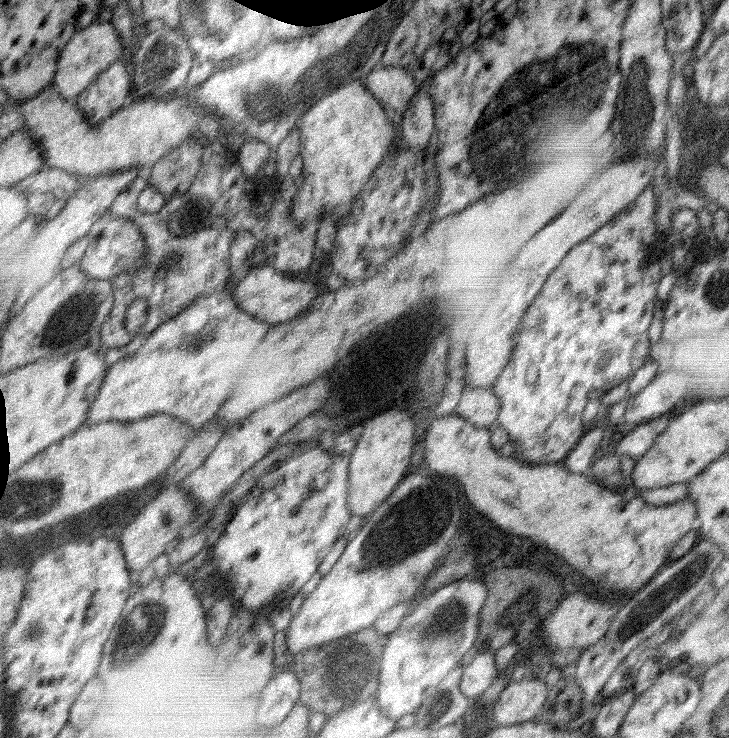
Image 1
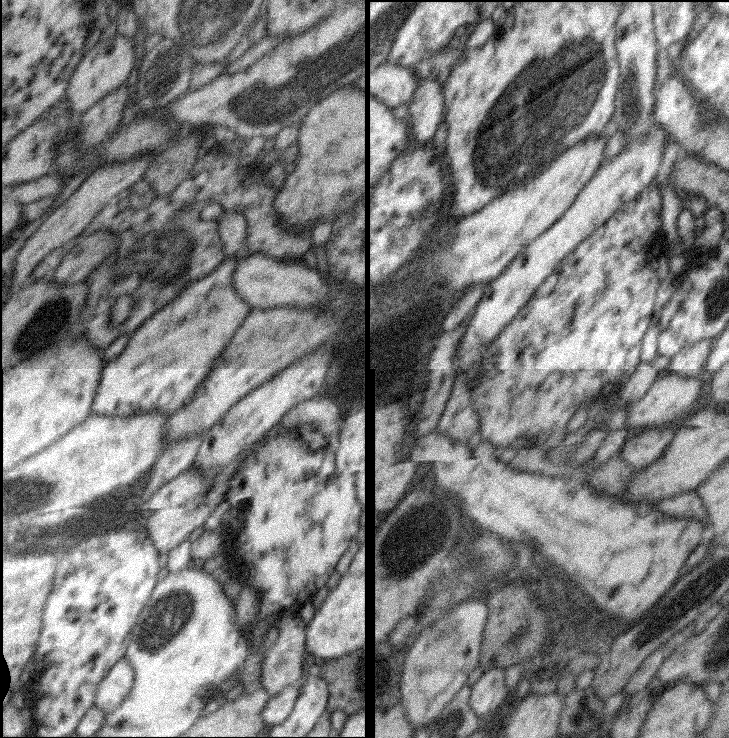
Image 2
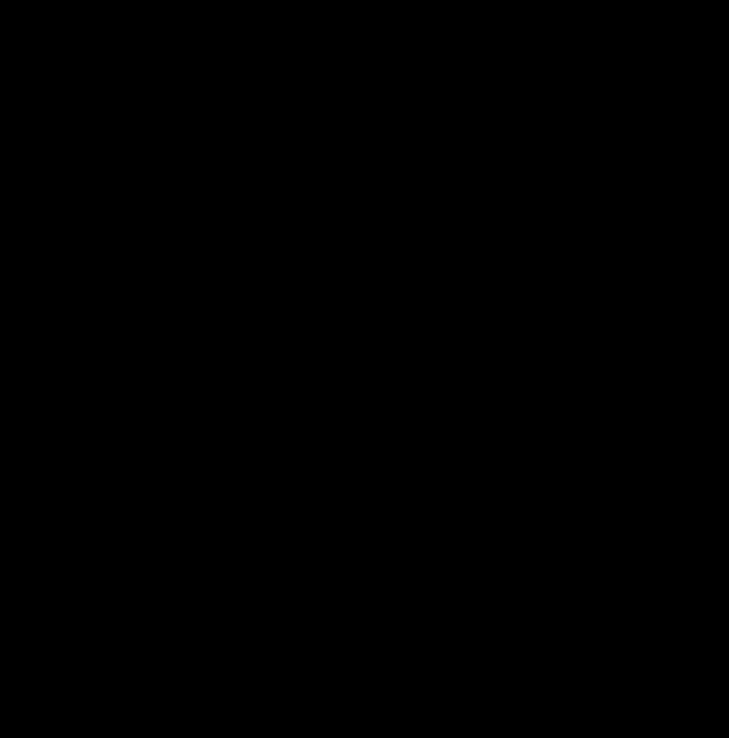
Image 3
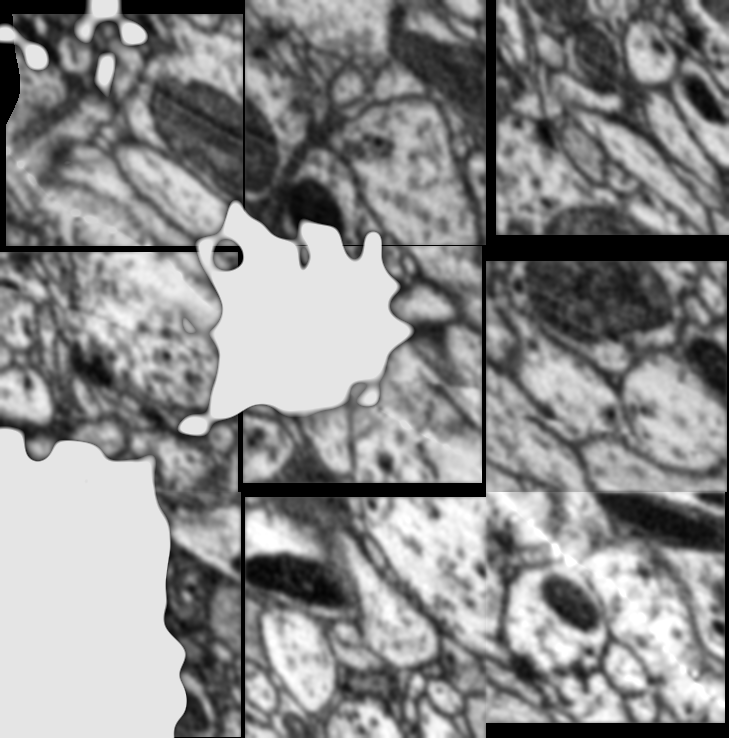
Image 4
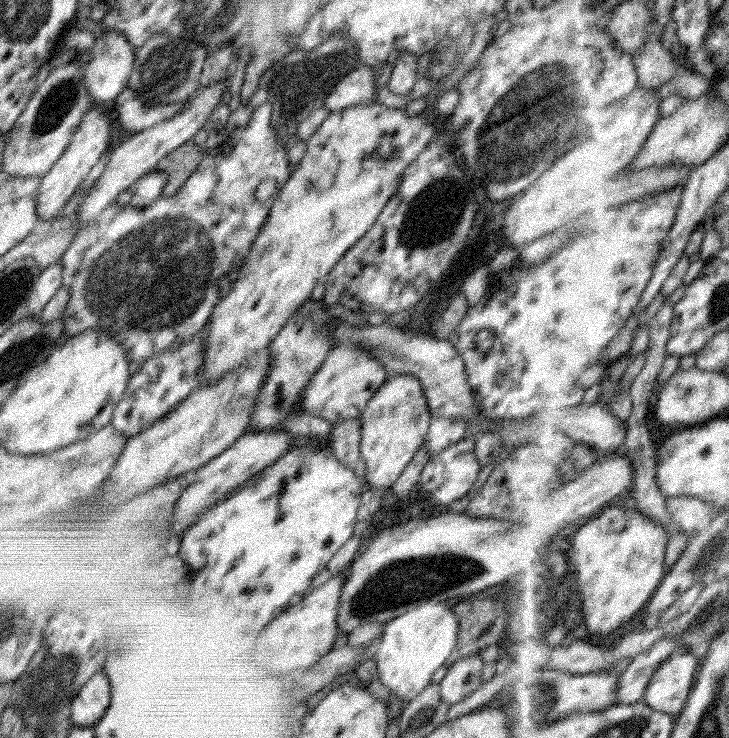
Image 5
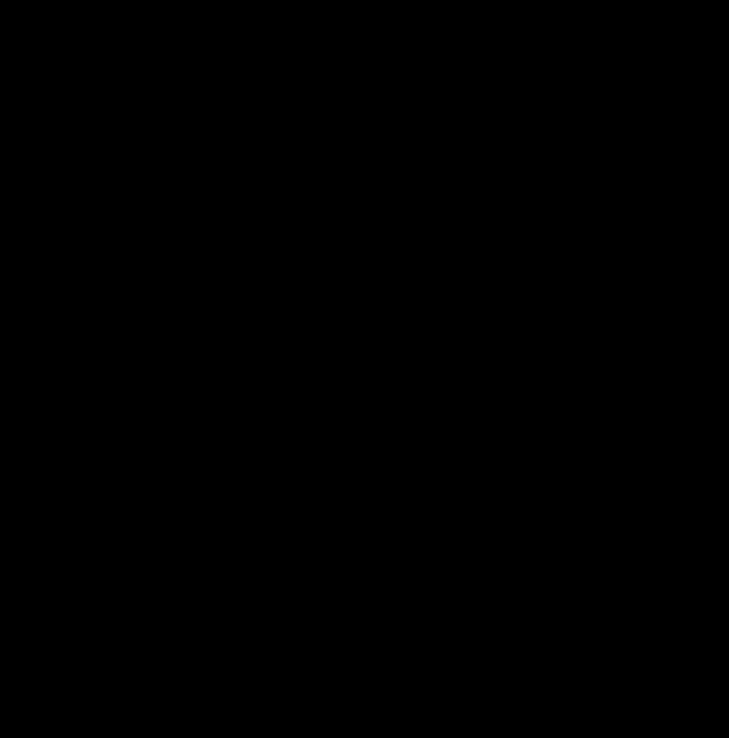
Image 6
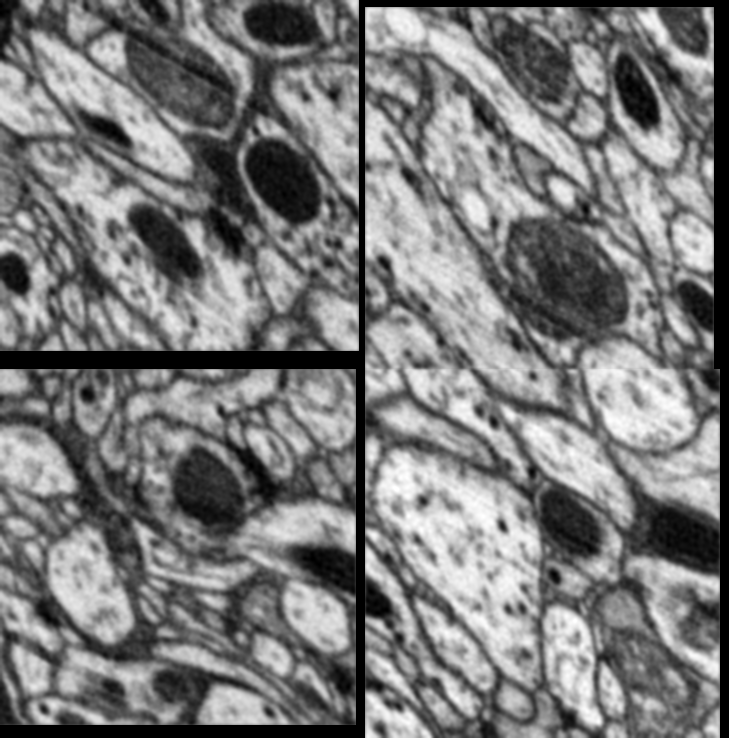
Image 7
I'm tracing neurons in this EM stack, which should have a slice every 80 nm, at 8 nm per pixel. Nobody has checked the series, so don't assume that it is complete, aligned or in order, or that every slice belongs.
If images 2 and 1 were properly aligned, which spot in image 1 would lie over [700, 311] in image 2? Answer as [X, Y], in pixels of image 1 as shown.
[705, 307]

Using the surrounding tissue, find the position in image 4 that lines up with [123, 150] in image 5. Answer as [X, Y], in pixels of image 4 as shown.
[636, 137]

